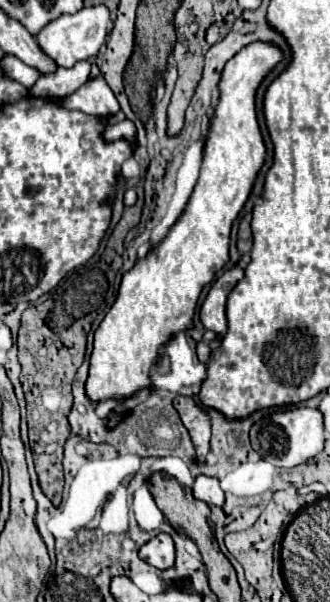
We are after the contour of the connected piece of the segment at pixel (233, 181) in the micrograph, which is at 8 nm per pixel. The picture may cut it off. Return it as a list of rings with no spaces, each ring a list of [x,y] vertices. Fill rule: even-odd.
[[[251,43],[243,47],[221,71],[219,79],[219,101],[215,105],[215,113],[209,123],[209,131],[205,137],[205,153],[201,161],[201,171],[197,185],[187,201],[181,217],[169,227],[163,241],[159,241],[145,257],[137,259],[135,265],[123,275],[117,301],[105,315],[103,323],[95,331],[95,343],[89,365],[89,379],[85,391],[91,401],[99,403],[115,395],[131,395],[137,391],[149,389],[149,373],[157,363],[161,347],[171,339],[177,331],[189,329],[193,325],[193,315],[197,307],[197,299],[201,289],[213,281],[217,271],[225,267],[229,261],[229,233],[235,217],[243,209],[253,181],[265,161],[265,143],[259,131],[257,113],[255,113],[255,93],[263,77],[283,59],[283,53],[271,43]]]

